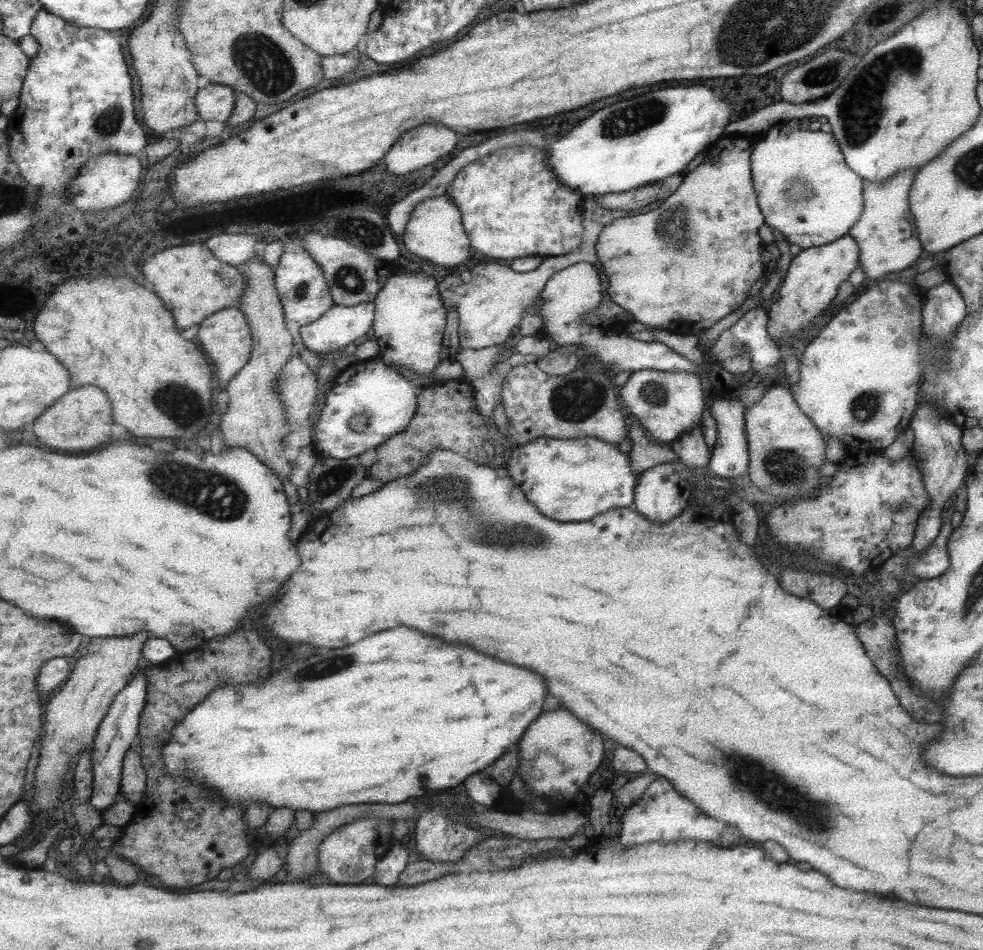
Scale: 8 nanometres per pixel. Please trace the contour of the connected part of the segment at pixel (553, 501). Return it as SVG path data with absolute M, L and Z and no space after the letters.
M595 437L567 440L536 438L527 444L513 446L506 468L512 481L522 491L525 490L525 498L529 496L529 500L537 506L537 510L541 510L541 514L545 514L545 518L553 518L559 522L583 522L595 514L605 512L607 508L629 508L639 480L639 474L629 468L626 454L619 454L612 443Z

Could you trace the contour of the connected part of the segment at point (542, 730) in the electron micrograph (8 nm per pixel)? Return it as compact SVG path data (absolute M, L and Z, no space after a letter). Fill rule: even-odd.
M565 708L544 712L519 742L520 765L517 768L520 779L539 796L549 800L573 800L581 785L585 784L591 772L603 760L603 742L589 726L585 726L573 713Z

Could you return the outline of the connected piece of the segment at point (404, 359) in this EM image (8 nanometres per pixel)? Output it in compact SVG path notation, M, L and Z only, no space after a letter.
M422 271L417 274L397 272L390 275L385 288L377 295L374 340L379 343L379 360L389 366L405 367L422 381L420 387L433 384L431 371L437 366L441 332L445 326L445 309L437 296L435 280Z

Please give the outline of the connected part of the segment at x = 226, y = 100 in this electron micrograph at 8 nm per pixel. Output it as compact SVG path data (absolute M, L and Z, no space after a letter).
M204 81L196 96L200 120L226 123L236 109L236 92L231 86Z

